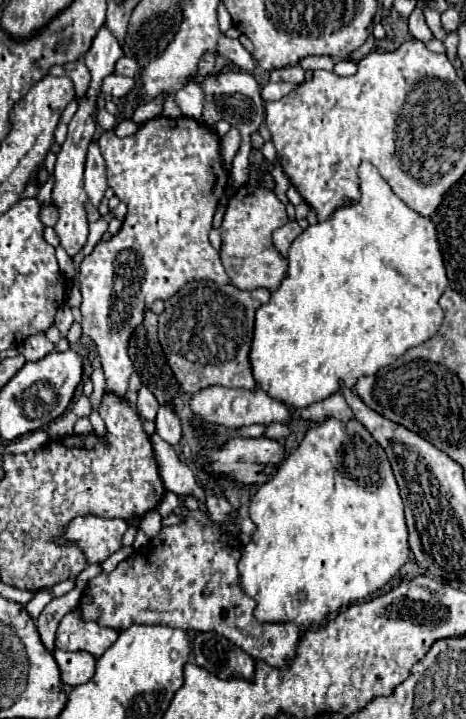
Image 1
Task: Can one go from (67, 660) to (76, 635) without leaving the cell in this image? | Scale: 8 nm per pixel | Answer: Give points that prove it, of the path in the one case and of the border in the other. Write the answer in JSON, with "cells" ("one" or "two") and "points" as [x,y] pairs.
{"cells":"two","points":[[55,648],[63,649],[64,651],[84,650],[88,651],[88,653],[92,653],[92,655],[94,655],[94,657],[97,658]]}

